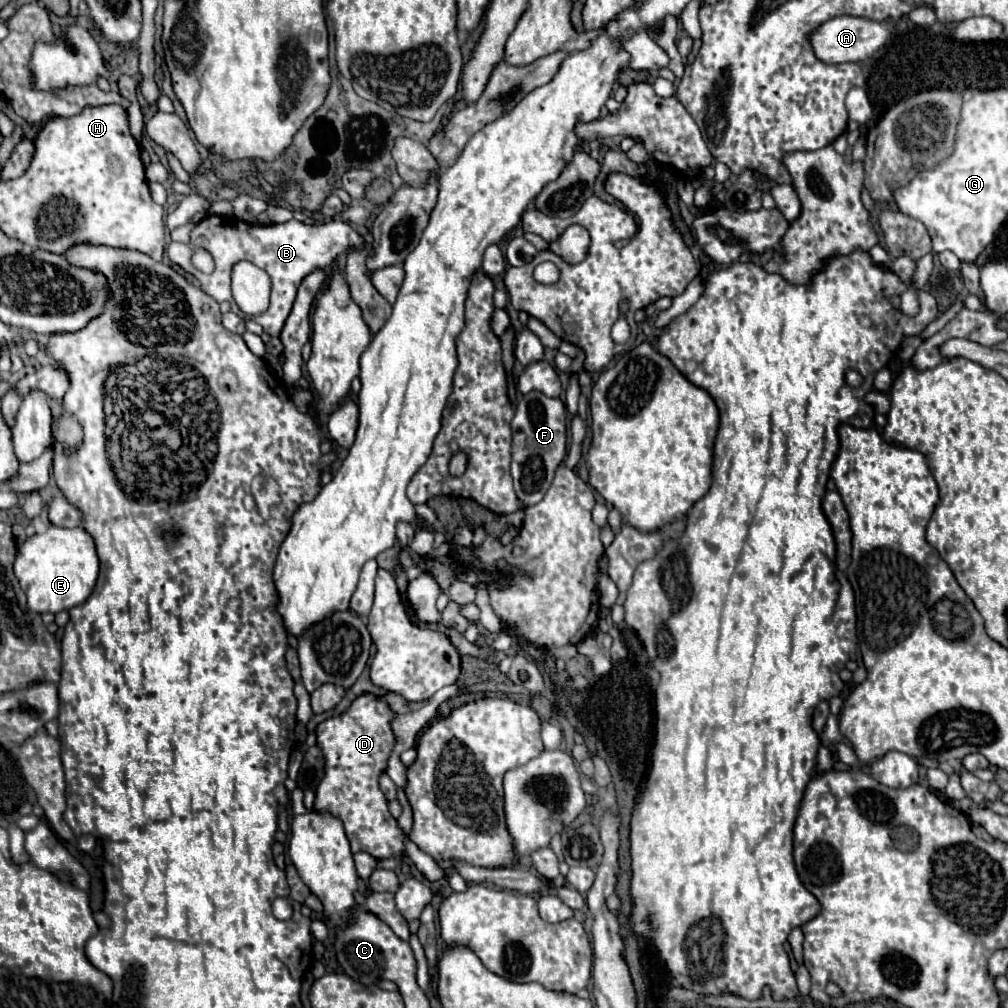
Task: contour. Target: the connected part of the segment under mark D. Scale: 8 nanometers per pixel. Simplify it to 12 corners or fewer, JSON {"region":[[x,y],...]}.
{"region":[[373,693],[317,725],[315,811],[351,851],[405,851],[379,775],[395,713]]}

